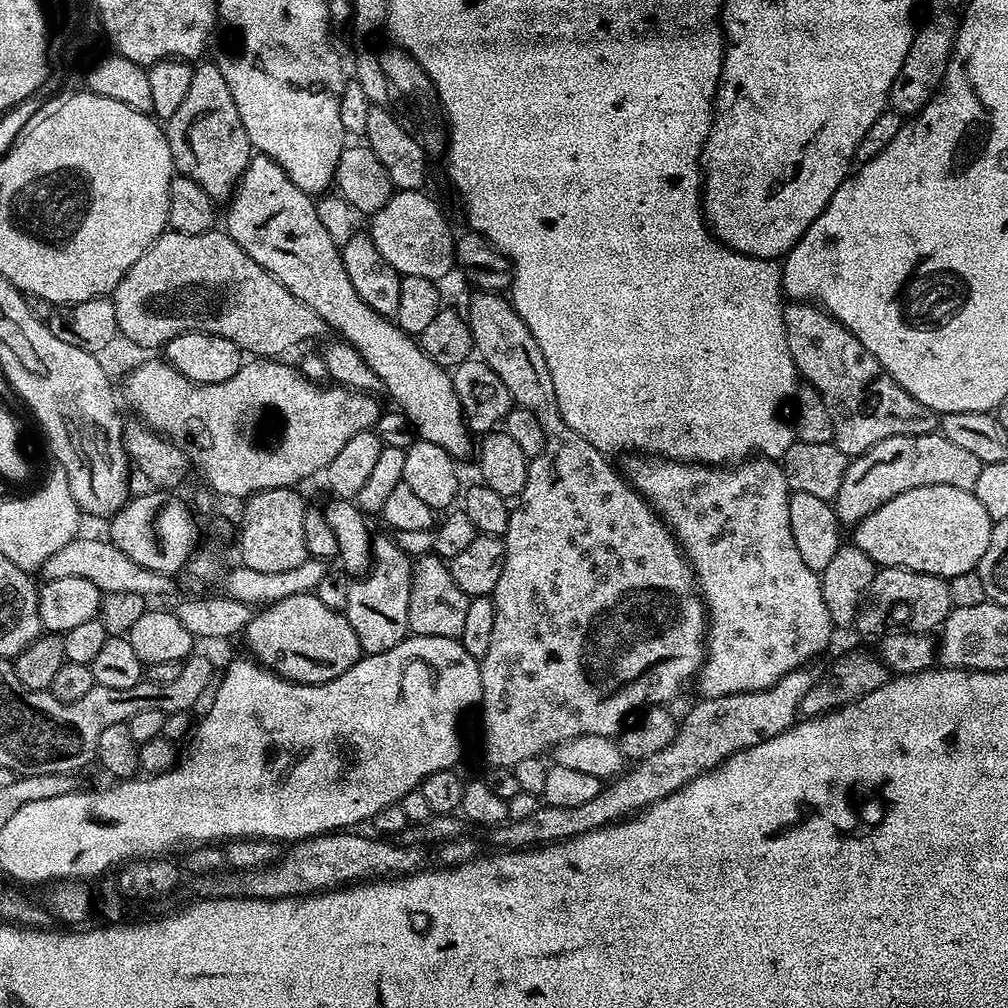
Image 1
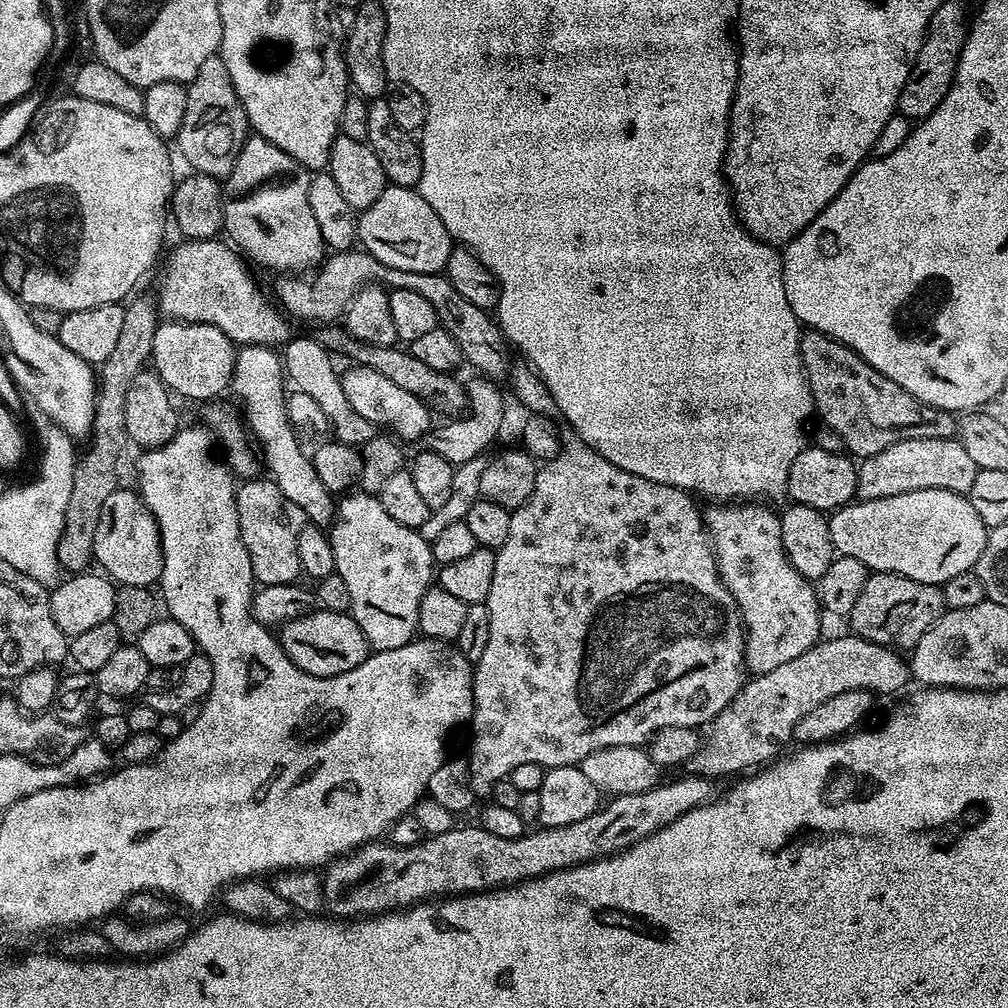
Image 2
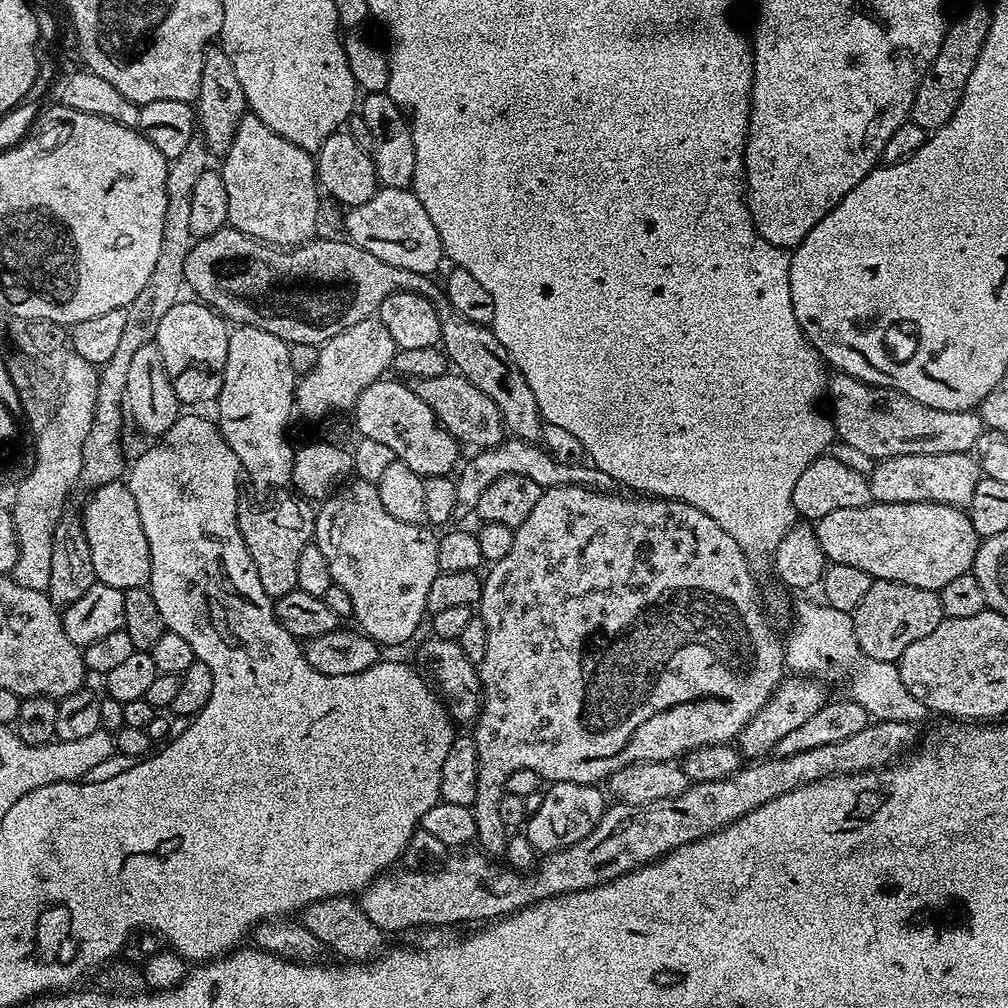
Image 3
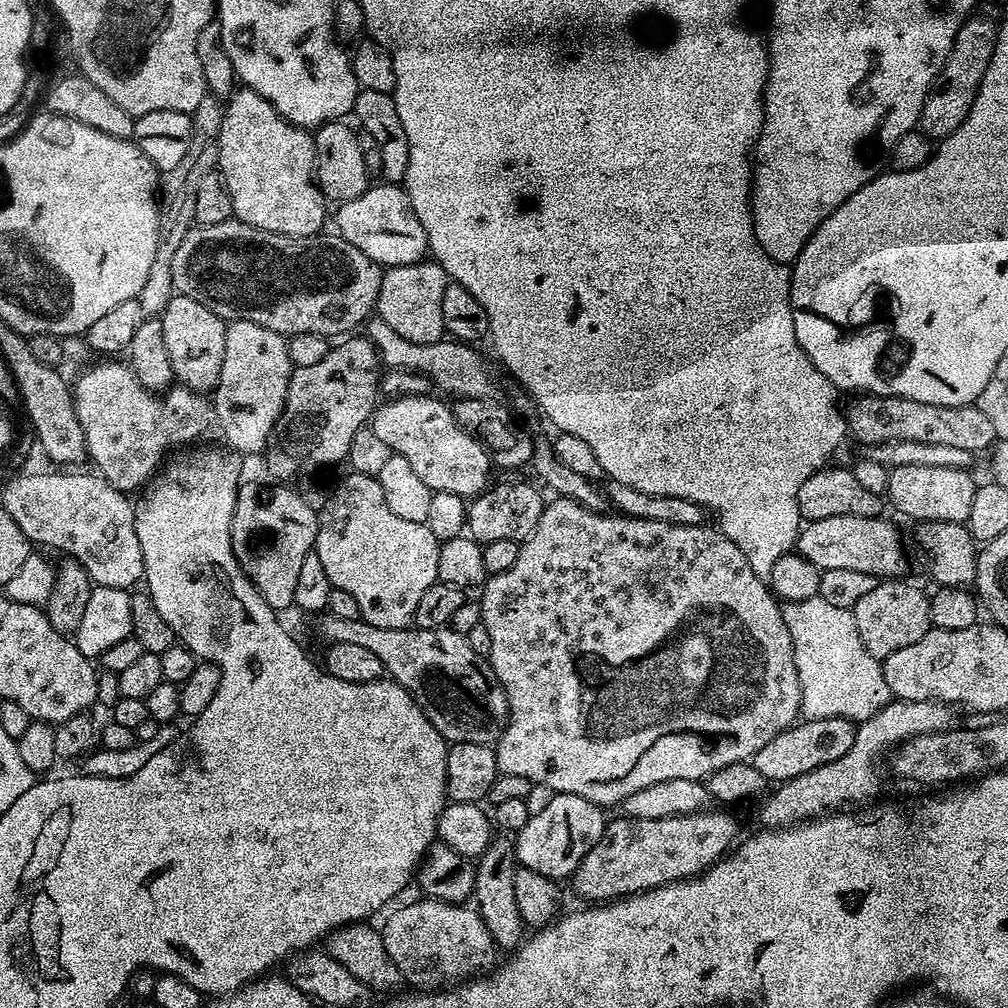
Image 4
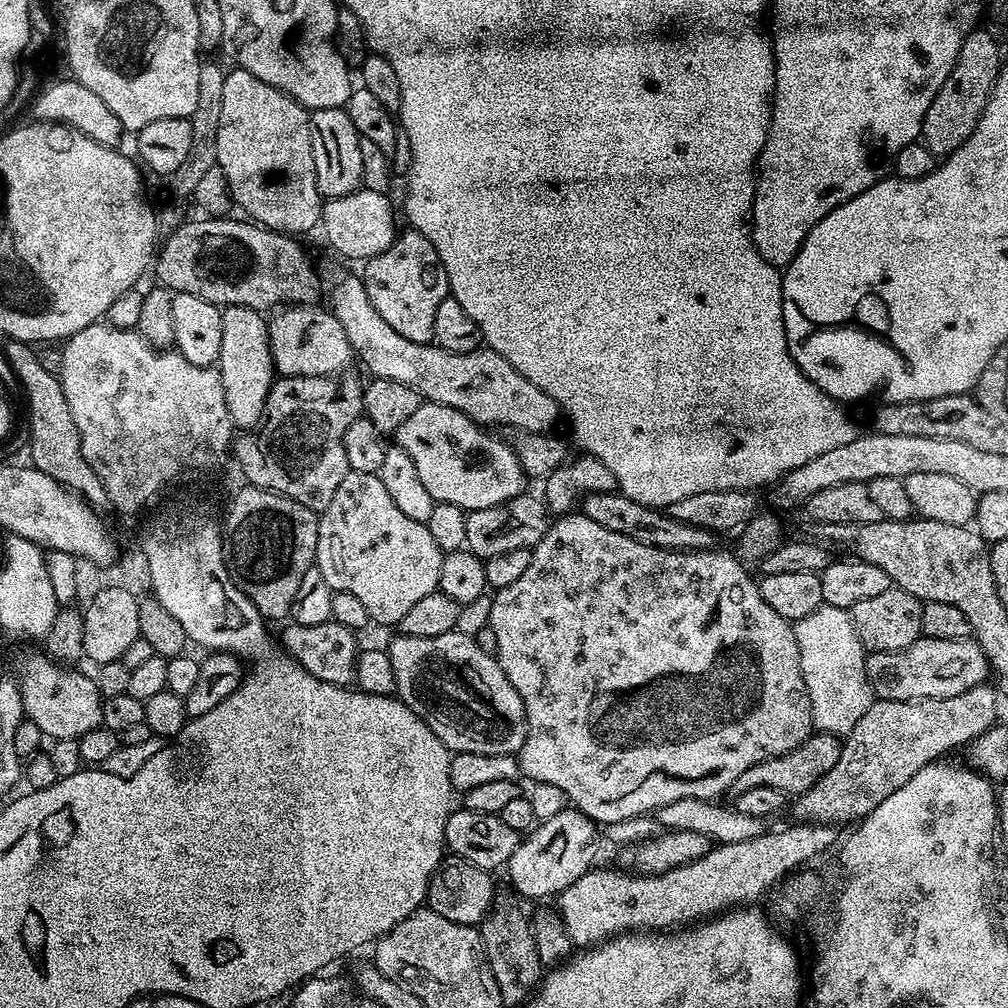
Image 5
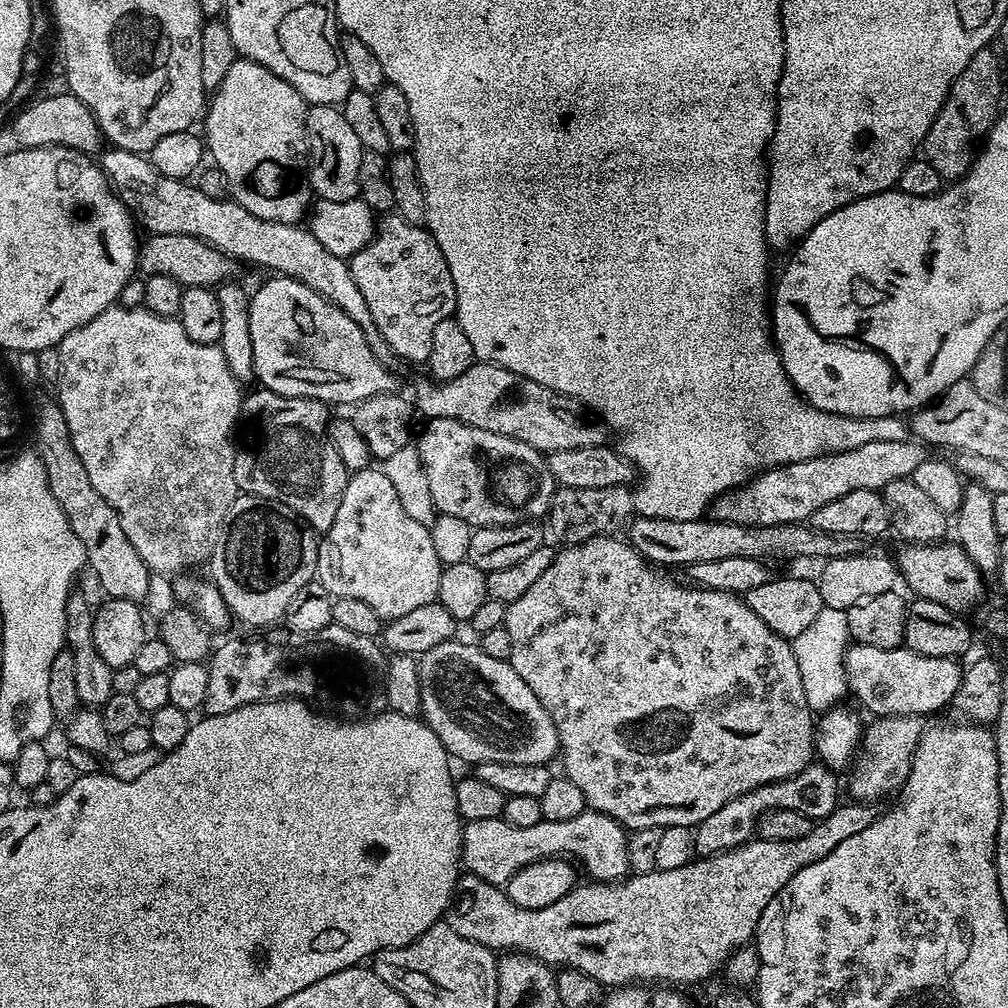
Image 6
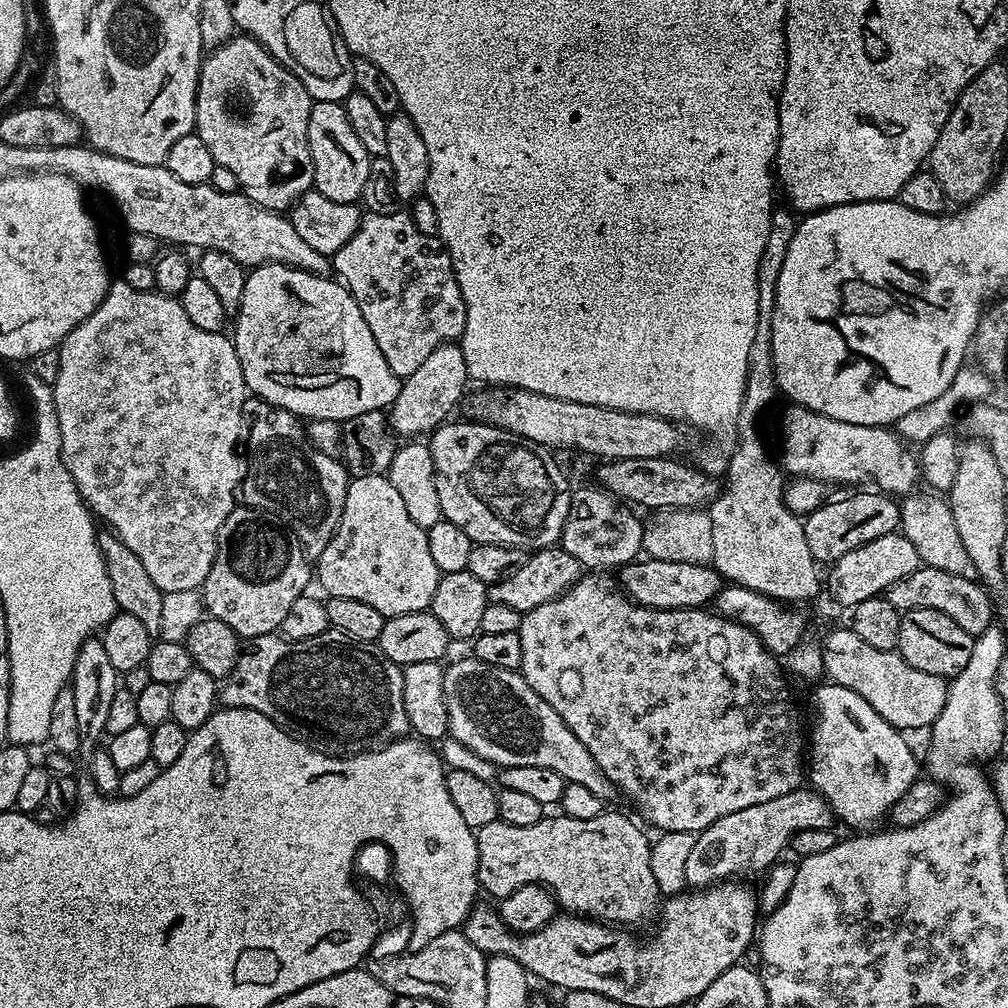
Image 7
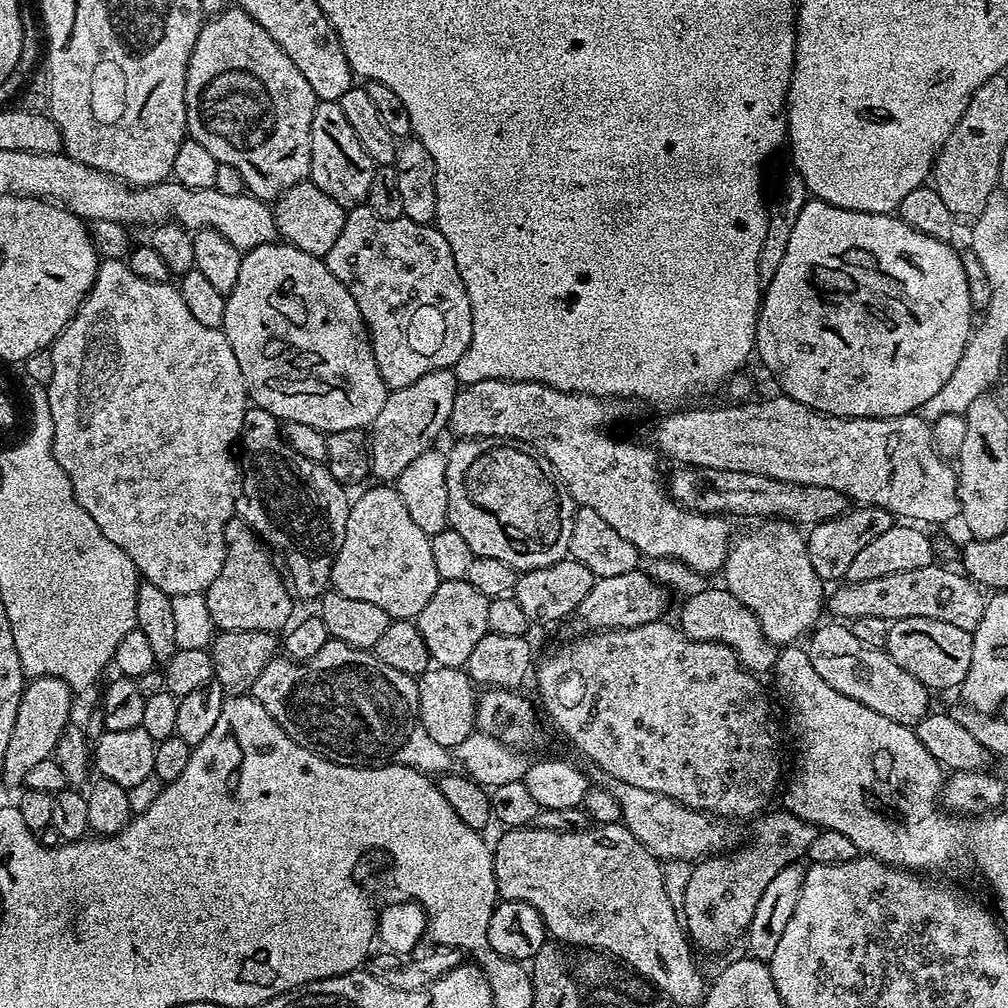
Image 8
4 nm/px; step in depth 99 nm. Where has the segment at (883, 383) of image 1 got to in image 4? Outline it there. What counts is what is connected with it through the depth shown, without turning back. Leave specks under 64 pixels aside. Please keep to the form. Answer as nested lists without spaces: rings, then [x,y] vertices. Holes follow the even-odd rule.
[[[861,395],[852,405],[847,405],[846,419],[851,439],[858,443],[871,446],[886,442],[926,442],[926,446],[955,446],[957,450],[966,450],[973,454],[987,453],[997,443],[997,437],[992,423],[982,414],[975,404],[962,406],[930,406],[926,402],[914,402],[910,398],[901,396]]]

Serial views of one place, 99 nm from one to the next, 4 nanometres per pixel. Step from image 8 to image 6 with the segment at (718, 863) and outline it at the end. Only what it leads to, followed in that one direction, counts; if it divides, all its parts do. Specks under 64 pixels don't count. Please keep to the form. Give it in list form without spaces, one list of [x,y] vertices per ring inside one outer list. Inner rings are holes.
[[[813,762],[790,778],[780,780],[776,784],[763,784],[761,788],[756,788],[752,792],[747,792],[730,802],[726,802],[726,806],[722,806],[722,810],[710,814],[710,818],[706,818],[701,824],[695,825],[695,851],[701,857],[705,857],[717,856],[720,852],[739,848],[740,845],[753,839],[753,828],[759,821],[760,815],[775,808],[801,812],[803,816],[808,817],[813,822],[826,818],[835,810],[838,801],[841,799],[841,797],[839,798],[840,792],[836,789],[836,776],[837,773],[833,769],[827,768],[822,763]]]

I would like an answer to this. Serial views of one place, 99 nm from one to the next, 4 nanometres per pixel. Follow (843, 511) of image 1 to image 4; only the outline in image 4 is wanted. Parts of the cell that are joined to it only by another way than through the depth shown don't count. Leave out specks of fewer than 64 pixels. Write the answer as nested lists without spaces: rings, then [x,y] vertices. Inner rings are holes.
[[[898,466],[889,471],[886,496],[912,522],[937,520],[964,524],[970,518],[970,506],[978,487],[977,481],[972,481],[972,474],[967,468],[950,466]]]

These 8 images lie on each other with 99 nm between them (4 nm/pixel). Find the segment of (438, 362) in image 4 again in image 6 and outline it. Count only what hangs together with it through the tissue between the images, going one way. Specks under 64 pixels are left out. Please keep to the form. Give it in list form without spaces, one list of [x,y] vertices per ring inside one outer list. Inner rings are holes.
[[[109,147],[99,153],[98,163],[100,169],[108,177],[109,184],[117,193],[124,194],[124,191],[128,191],[132,195],[131,203],[134,208],[134,203],[136,203],[135,211],[138,213],[139,223],[141,220],[149,228],[147,230],[149,233],[193,236],[199,240],[205,240],[206,243],[215,246],[218,251],[225,252],[226,255],[237,261],[249,260],[250,263],[257,264],[260,268],[269,268],[267,270],[269,273],[289,276],[310,286],[310,290],[322,294],[322,298],[326,298],[334,306],[338,306],[338,310],[342,310],[342,314],[346,314],[346,318],[350,318],[357,324],[364,334],[364,341],[368,343],[368,347],[376,357],[384,358],[389,355],[388,344],[374,326],[374,318],[370,318],[370,310],[366,310],[364,305],[362,290],[358,290],[358,285],[350,274],[348,260],[338,254],[330,254],[330,250],[326,250],[326,246],[322,246],[322,242],[318,242],[318,238],[314,238],[314,234],[309,232],[307,227],[300,224],[270,222],[266,218],[258,218],[231,198],[222,200],[206,198],[206,194],[202,194],[202,190],[195,183],[166,178],[166,174],[159,172],[147,155],[138,152]],[[474,362],[458,378],[450,378],[443,382],[437,382],[431,378],[420,380],[416,384],[416,400],[414,396],[414,408],[428,420],[438,418],[450,418],[463,424],[474,426],[478,430],[490,430],[490,434],[502,434],[514,438],[518,442],[526,442],[534,450],[542,454],[557,452],[558,450],[578,450],[586,446],[595,448],[609,443],[610,429],[607,424],[601,422],[593,413],[589,412],[583,404],[577,400],[571,400],[557,392],[552,392],[546,386],[534,382],[530,378],[522,378],[510,370],[506,370],[497,364]]]

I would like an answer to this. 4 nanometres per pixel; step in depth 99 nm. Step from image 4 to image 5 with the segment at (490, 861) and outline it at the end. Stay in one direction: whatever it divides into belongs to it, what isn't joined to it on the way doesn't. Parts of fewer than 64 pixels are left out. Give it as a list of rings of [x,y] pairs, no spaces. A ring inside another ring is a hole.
[[[497,899],[493,903],[492,911],[478,926],[484,943],[484,953],[494,974],[494,982],[498,982],[500,997],[508,1006],[523,1005],[528,997],[533,995],[534,989],[542,979],[542,965],[538,958],[529,917],[524,917],[523,910],[515,904],[517,901],[512,900]]]

